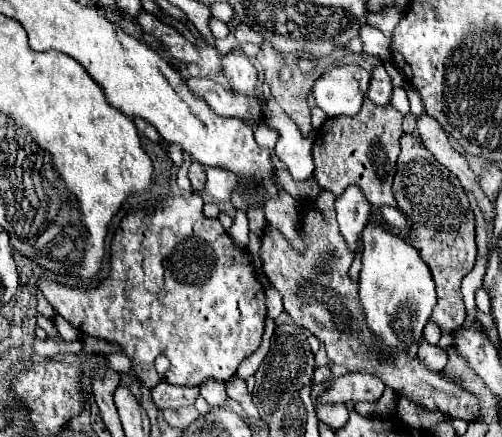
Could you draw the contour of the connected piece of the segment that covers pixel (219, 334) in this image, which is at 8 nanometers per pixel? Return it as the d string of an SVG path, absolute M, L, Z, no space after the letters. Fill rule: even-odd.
M192 193L190 197L166 197L150 211L130 211L120 221L112 239L110 275L96 289L72 289L54 281L42 281L38 285L54 311L80 333L120 343L126 355L134 361L134 371L146 387L154 387L162 381L154 367L158 355L164 355L170 361L164 381L196 387L208 379L226 383L236 373L240 361L252 355L260 345L266 307L264 289L256 281L250 253L234 247L220 221L204 217L202 205L200 195Z

